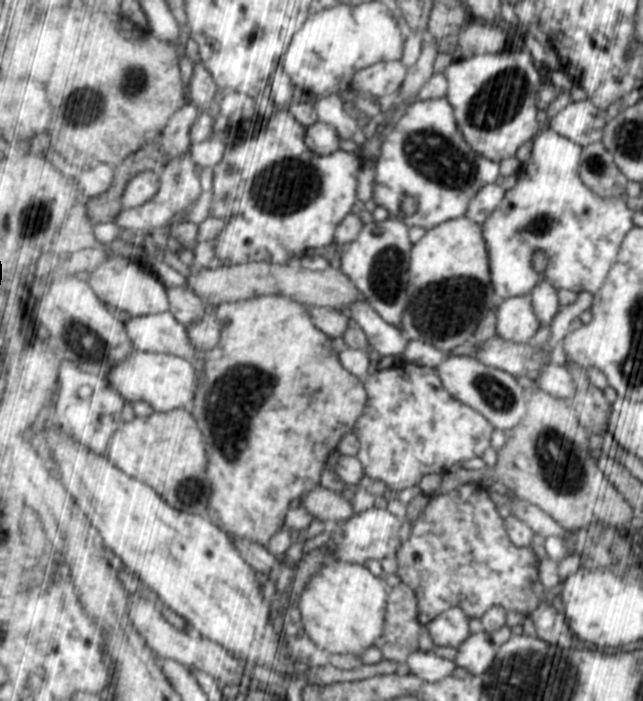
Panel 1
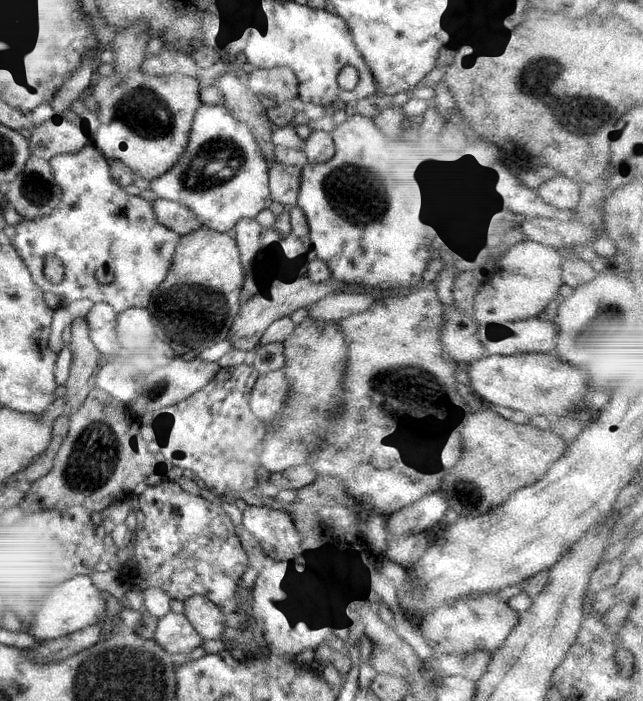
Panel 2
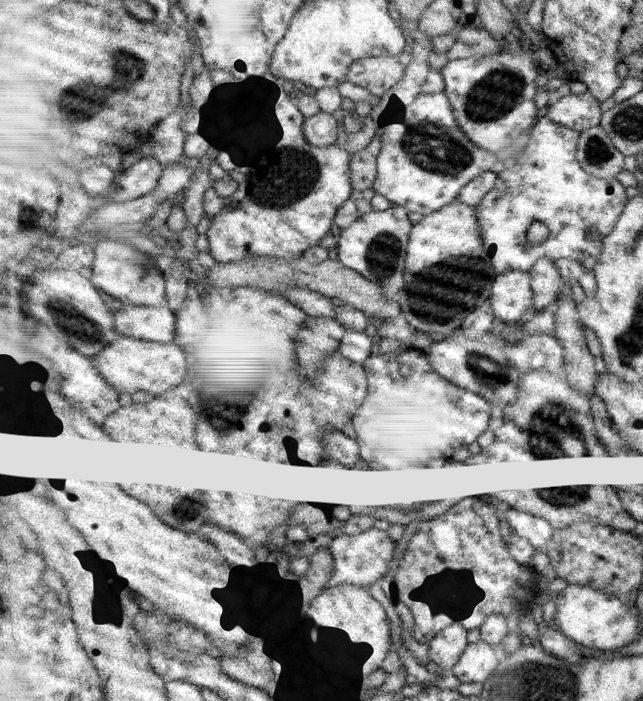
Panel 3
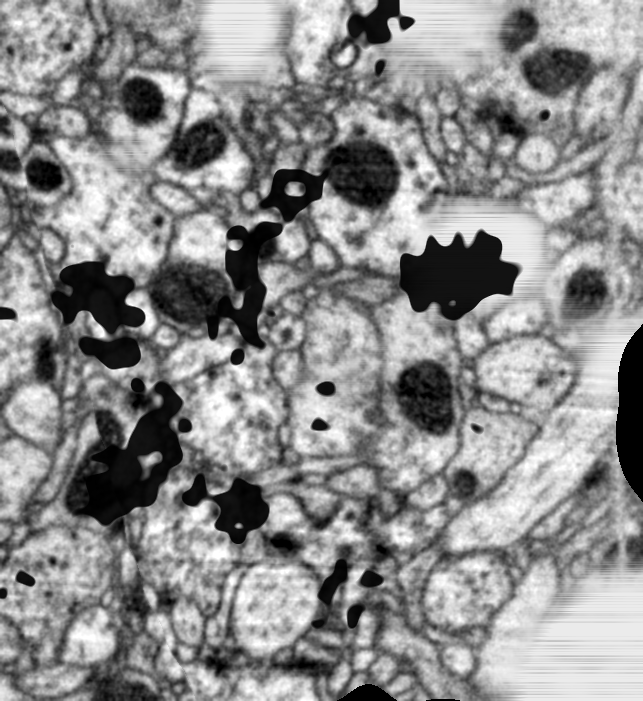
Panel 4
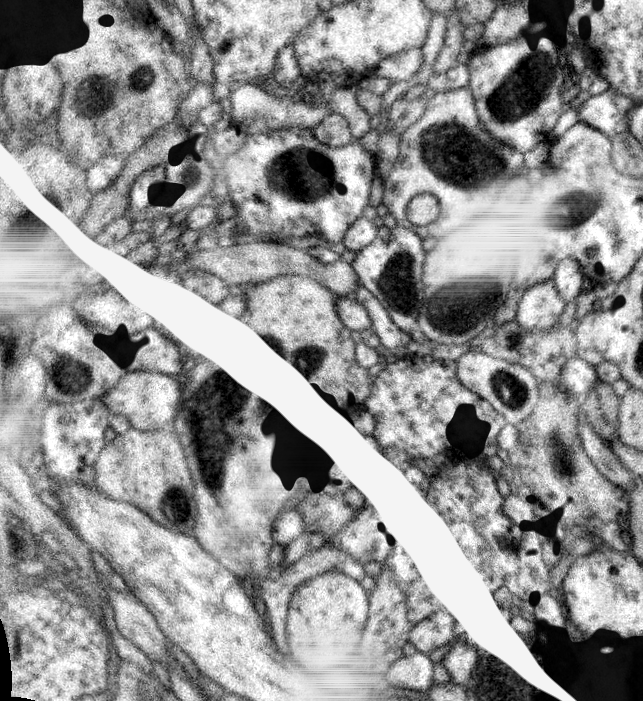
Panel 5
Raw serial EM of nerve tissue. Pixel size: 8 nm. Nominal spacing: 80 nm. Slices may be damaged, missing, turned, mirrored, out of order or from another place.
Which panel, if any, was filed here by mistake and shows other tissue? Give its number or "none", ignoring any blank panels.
none

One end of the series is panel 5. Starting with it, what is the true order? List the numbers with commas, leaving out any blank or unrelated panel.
5, 1, 3, 2, 4

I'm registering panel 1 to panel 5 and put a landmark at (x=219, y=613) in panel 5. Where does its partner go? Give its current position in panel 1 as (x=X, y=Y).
(x=224, y=587)

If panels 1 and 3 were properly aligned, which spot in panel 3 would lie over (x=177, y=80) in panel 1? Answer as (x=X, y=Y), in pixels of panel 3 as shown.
(x=177, y=70)

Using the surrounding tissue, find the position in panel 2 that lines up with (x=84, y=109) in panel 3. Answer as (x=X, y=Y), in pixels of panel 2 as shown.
(x=576, y=124)

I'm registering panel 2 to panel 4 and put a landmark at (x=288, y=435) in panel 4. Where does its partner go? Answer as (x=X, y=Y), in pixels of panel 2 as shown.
(x=260, y=455)

